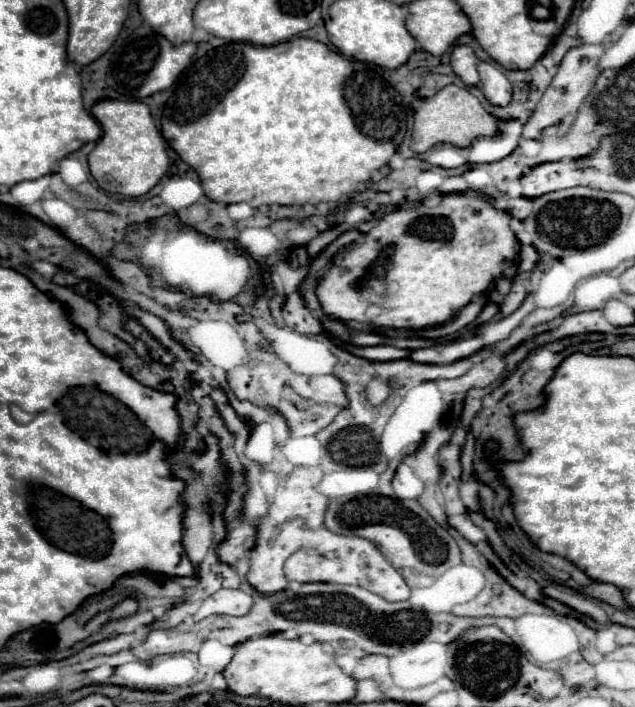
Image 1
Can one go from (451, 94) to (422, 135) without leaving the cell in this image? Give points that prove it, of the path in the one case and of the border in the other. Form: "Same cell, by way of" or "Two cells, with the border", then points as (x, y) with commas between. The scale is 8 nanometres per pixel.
Same cell, by way of (441, 118)

